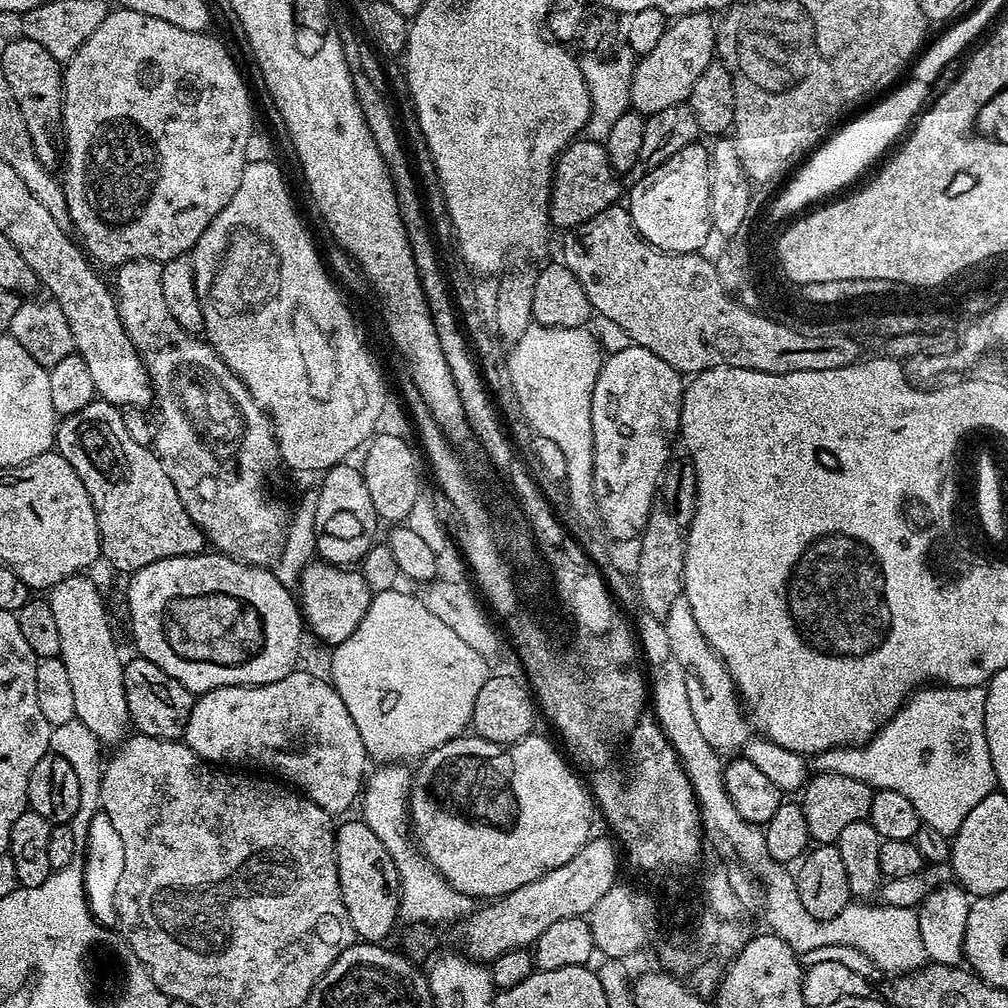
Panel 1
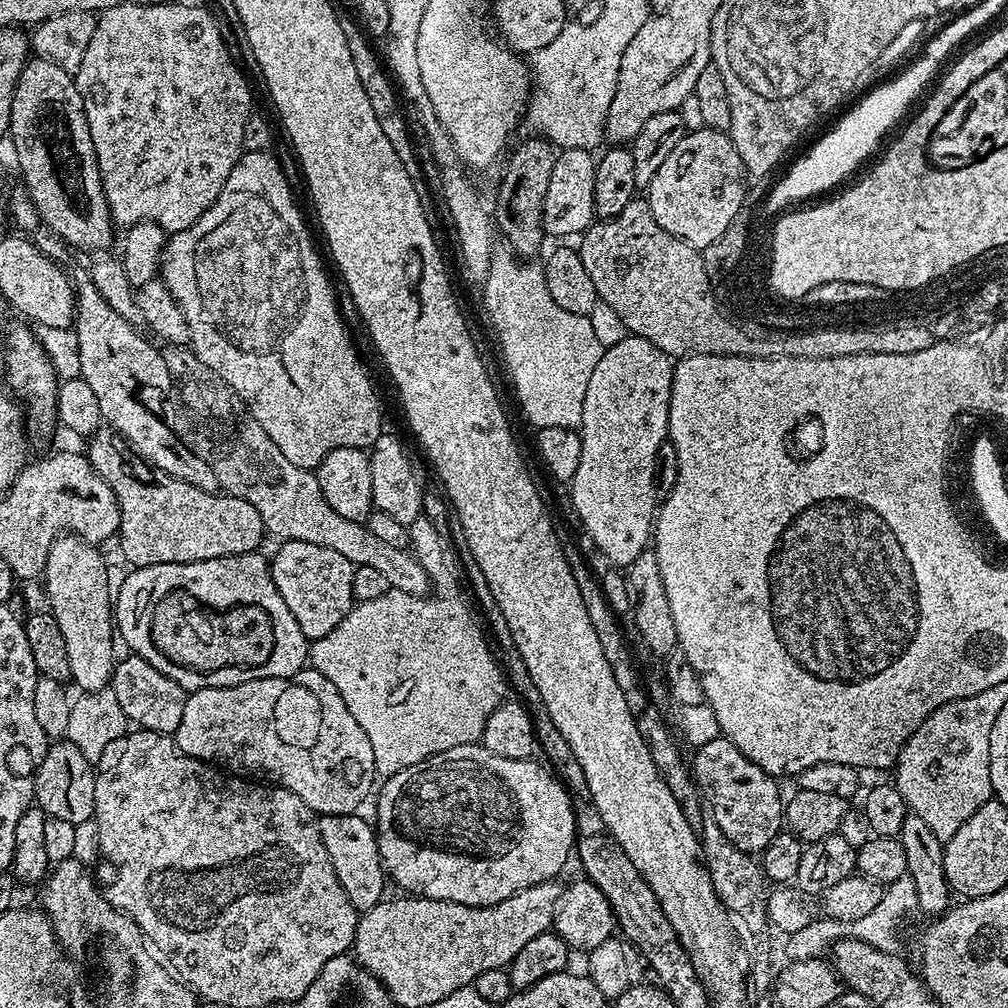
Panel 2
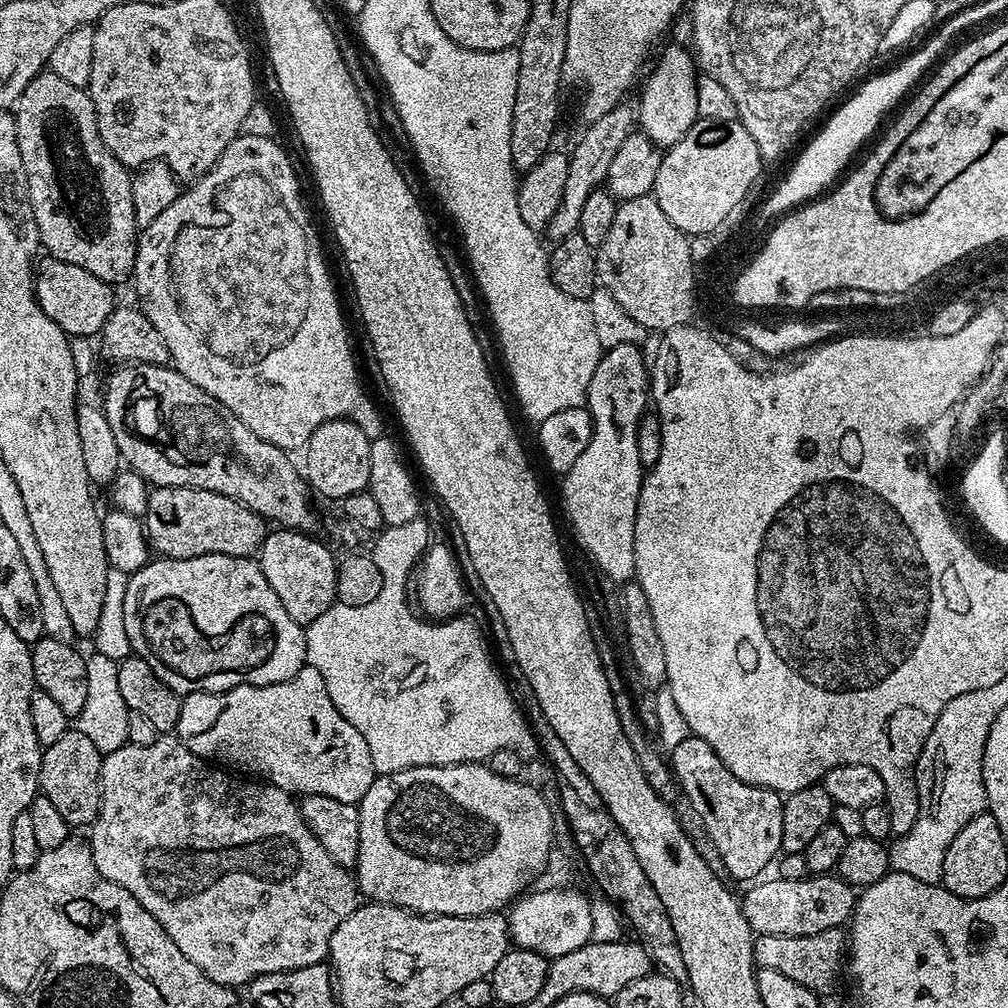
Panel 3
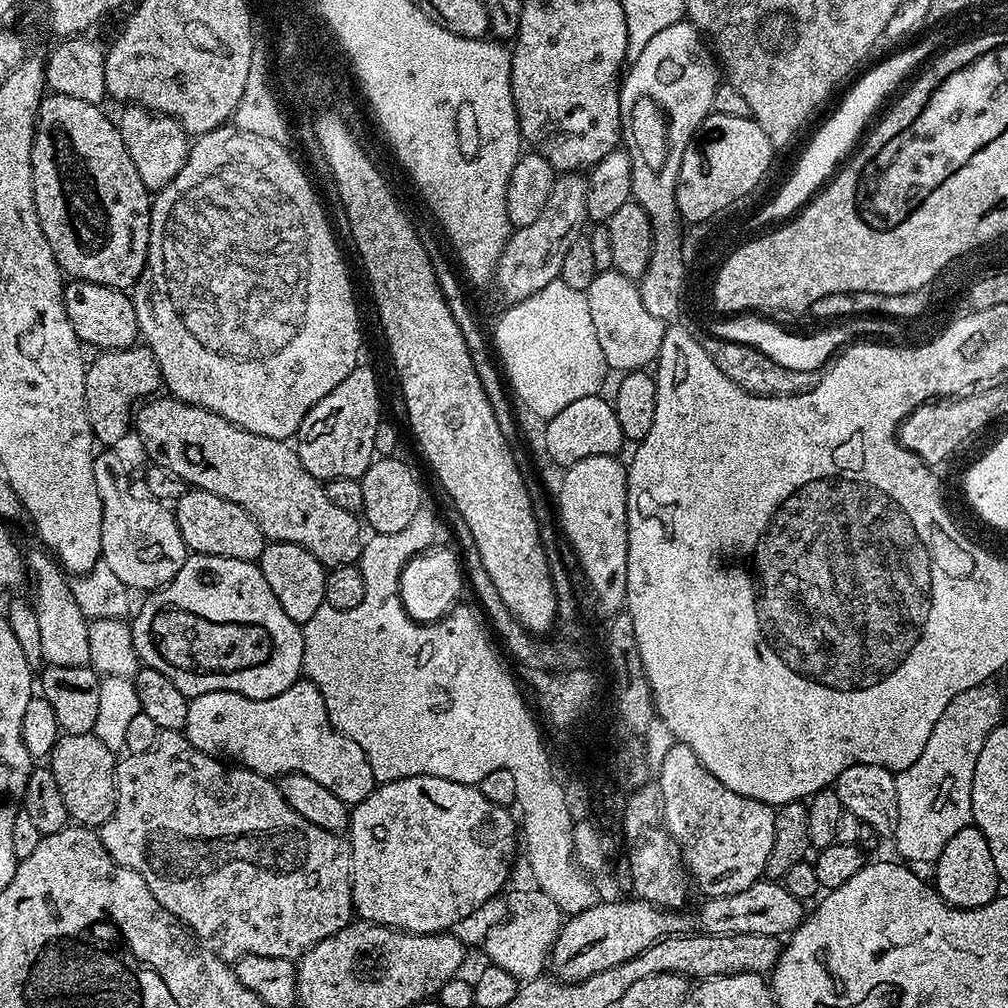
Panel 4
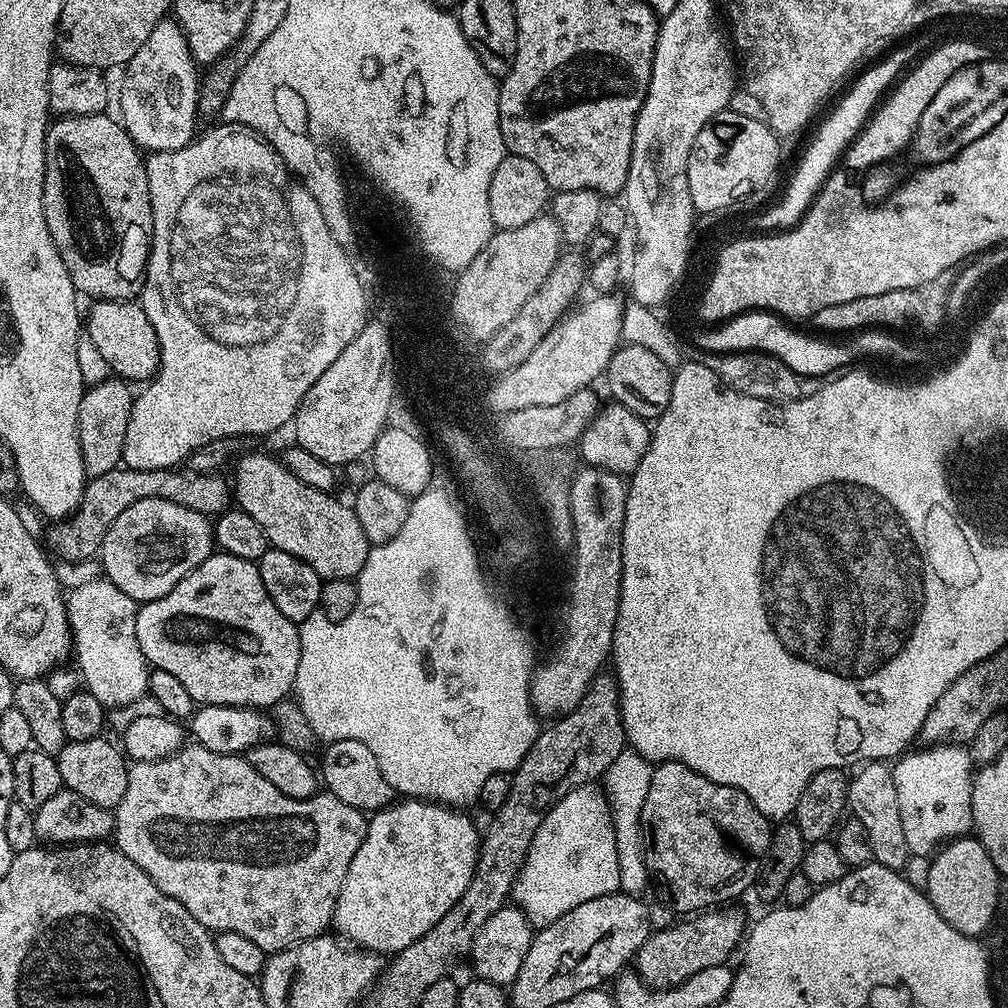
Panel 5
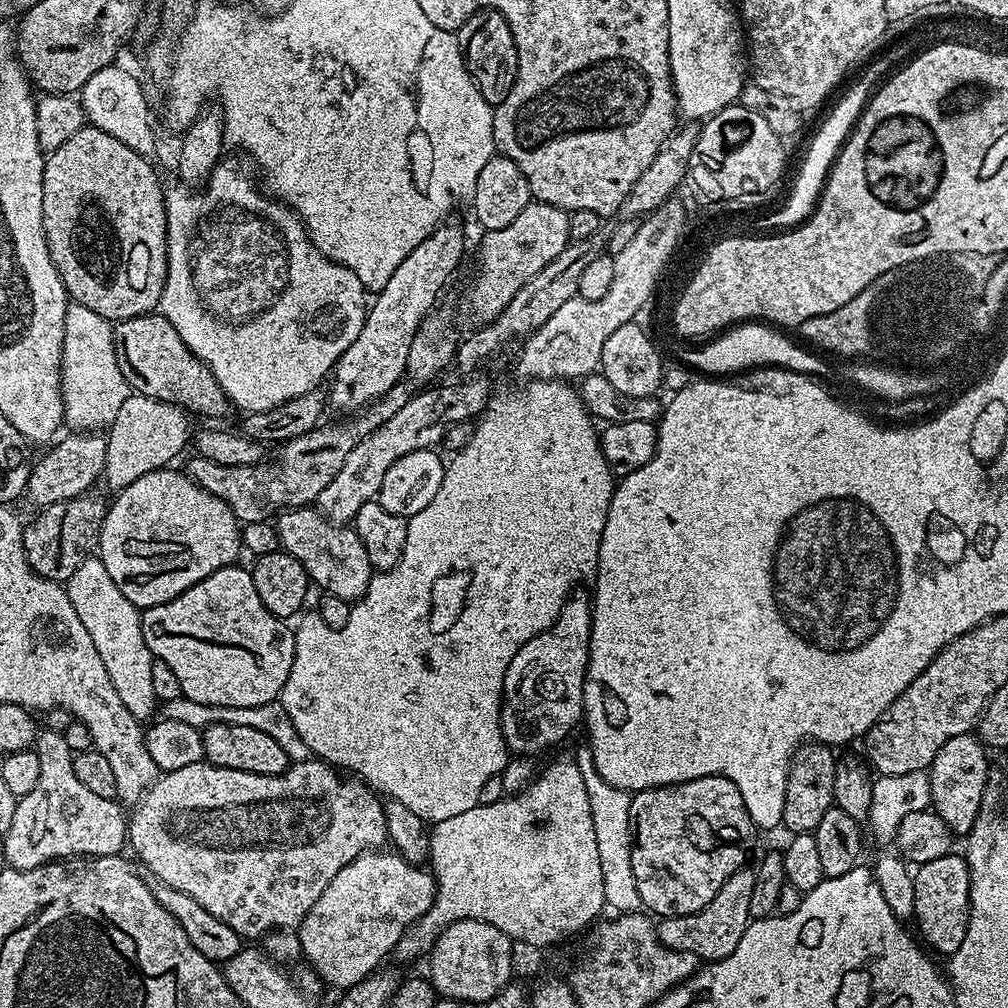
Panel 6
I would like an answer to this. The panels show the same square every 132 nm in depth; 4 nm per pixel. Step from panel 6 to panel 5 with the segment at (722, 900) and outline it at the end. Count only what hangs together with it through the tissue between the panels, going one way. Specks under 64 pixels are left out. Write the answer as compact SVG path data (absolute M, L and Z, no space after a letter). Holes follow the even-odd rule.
M720 906L689 915L679 924L673 922L666 928L657 928L642 942L636 951L634 968L641 980L650 988L675 988L686 982L698 970L710 970L710 966L728 964L732 951L741 947L746 936L744 916L736 906Z

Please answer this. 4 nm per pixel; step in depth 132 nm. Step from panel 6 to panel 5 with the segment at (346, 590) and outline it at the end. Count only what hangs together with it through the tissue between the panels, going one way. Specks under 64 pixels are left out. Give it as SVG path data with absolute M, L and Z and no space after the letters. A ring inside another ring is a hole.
M245 451L235 461L236 473L230 476L230 487L234 493L235 503L239 511L250 514L258 526L262 526L262 534L266 534L269 545L278 550L286 550L286 554L294 554L306 566L310 566L320 575L321 581L350 580L355 581L360 575L362 566L366 566L369 542L366 534L362 534L362 522L358 522L355 507L343 504L330 492L314 490L314 486L306 486L306 482L298 482L294 474L284 464L283 459L267 456L264 452Z

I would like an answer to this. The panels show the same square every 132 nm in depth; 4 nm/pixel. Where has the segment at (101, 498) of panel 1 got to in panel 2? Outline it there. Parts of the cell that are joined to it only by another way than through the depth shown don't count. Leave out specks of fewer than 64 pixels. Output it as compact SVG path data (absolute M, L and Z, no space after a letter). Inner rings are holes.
M102 426L87 441L86 455L88 461L94 466L94 470L100 477L107 482L110 490L114 490L114 498L118 502L118 510L120 511L120 530L118 533L118 541L120 540L120 552L125 556L127 563L132 568L145 568L146 566L154 566L155 564L189 564L190 562L202 562L210 558L226 558L227 556L237 556L238 554L246 554L247 552L257 551L261 546L260 543L266 539L266 531L262 522L262 517L258 510L254 508L248 501L244 501L240 497L229 496L227 494L217 494L216 492L207 492L198 486L190 486L190 482L182 482L178 478L174 478L170 474L160 472L153 468L151 464L146 463L141 456L133 450L128 439L122 433L116 431L115 428Z

